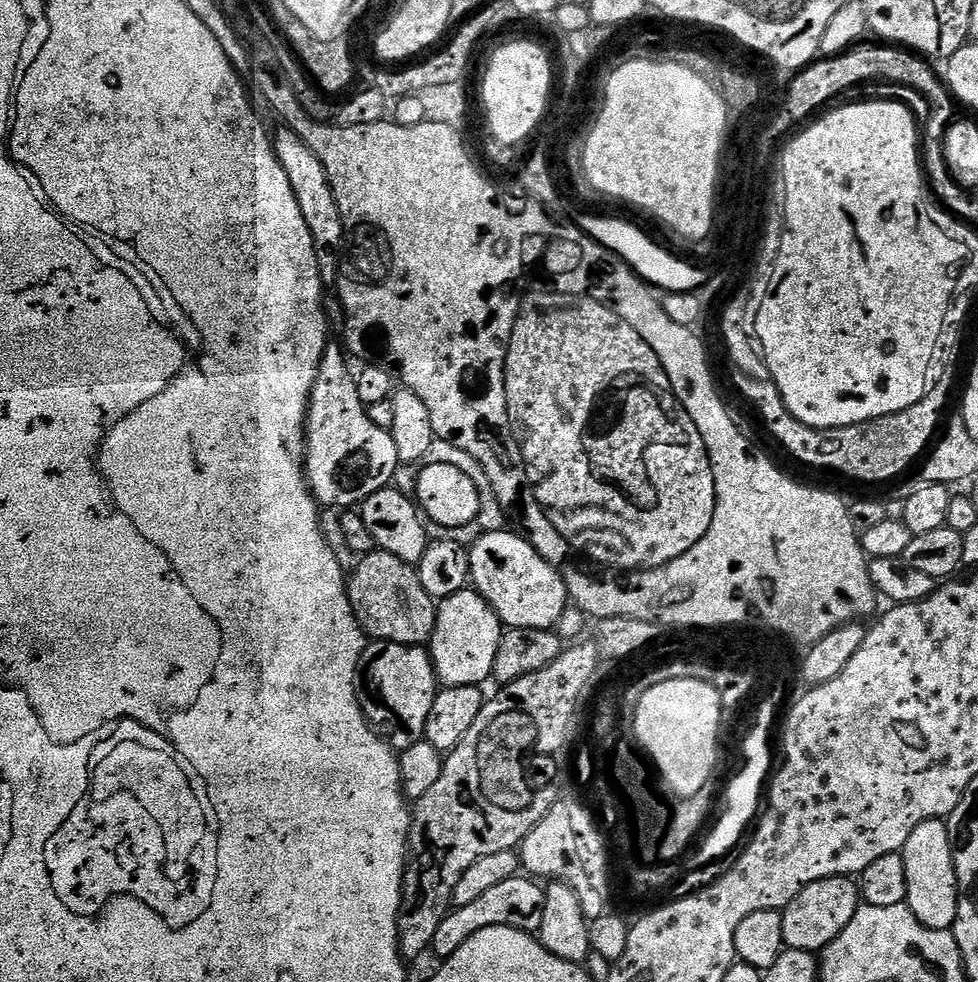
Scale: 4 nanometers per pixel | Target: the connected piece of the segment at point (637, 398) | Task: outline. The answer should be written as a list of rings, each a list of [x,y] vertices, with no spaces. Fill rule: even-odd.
[[[647,387],[644,388],[630,389],[624,396],[624,405],[620,408],[616,425],[605,436],[596,436],[593,440],[591,437],[586,445],[593,468],[607,483],[620,490],[629,488],[636,492],[641,488],[642,491],[651,493],[653,487],[650,482],[650,469],[646,466],[647,451],[654,446],[678,442],[685,429],[680,426],[668,428],[668,416],[656,397],[659,395]]]

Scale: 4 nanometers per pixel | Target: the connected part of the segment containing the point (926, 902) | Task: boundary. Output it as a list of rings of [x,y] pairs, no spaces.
[[[944,820],[922,822],[906,838],[902,853],[906,864],[906,901],[908,908],[922,922],[922,926],[934,930],[949,930],[955,925],[958,914],[958,878],[954,870],[952,843],[948,825]]]

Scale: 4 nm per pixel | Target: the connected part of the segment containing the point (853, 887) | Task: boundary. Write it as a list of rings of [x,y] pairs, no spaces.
[[[831,876],[818,882],[810,882],[783,909],[782,934],[785,945],[803,952],[823,953],[824,947],[834,942],[834,938],[838,938],[838,934],[842,934],[846,926],[850,926],[850,918],[854,918],[861,903],[860,890],[855,879]]]

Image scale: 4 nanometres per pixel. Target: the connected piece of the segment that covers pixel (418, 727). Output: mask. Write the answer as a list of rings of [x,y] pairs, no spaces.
[[[371,641],[363,652],[356,671],[357,704],[377,733],[384,736],[393,748],[401,752],[425,739],[425,728],[438,693],[438,677],[432,664],[431,653],[423,647],[411,644]]]

